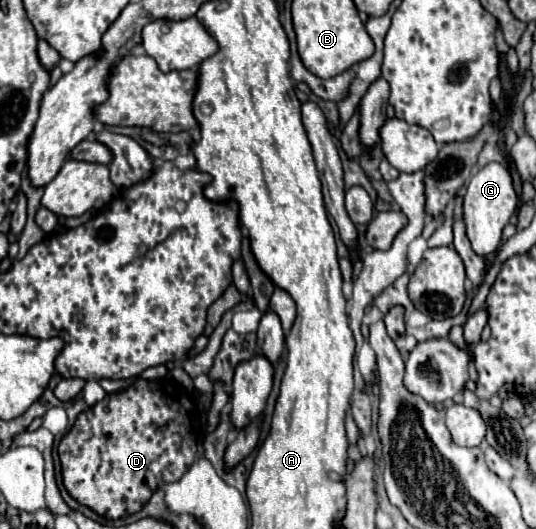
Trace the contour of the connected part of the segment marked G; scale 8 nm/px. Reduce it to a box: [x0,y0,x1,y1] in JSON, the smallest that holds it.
[464,163,518,257]

